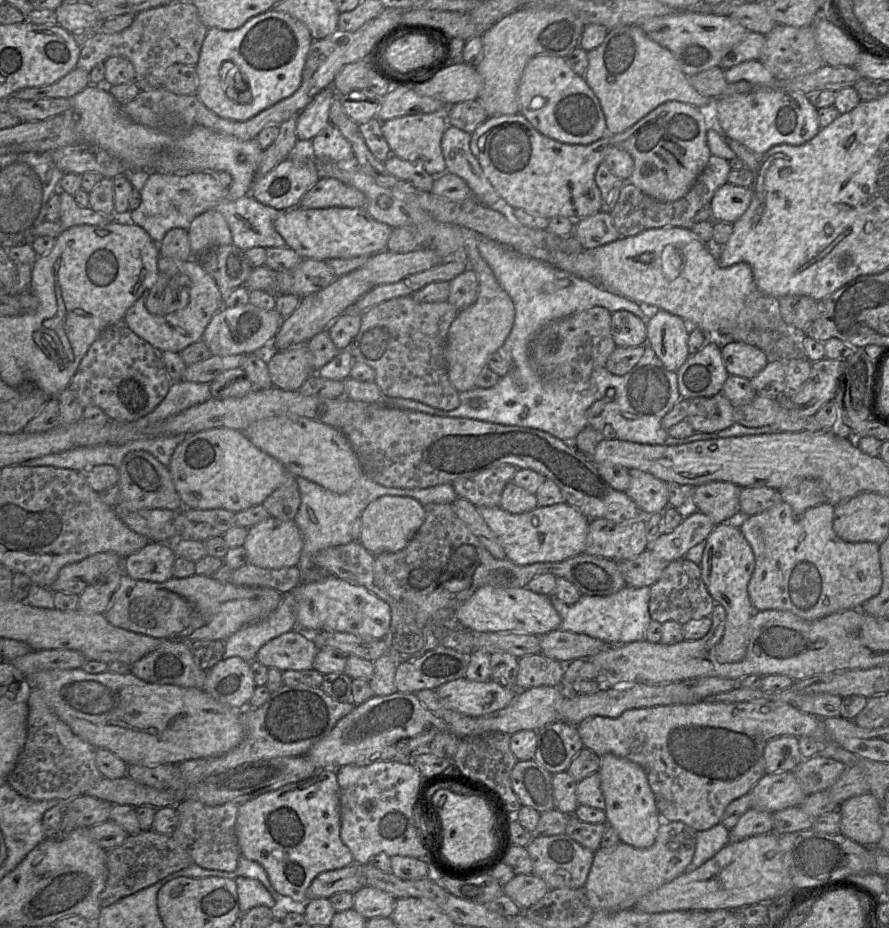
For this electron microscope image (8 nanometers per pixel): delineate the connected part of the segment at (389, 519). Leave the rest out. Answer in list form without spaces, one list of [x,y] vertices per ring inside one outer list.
[[[384,495],[363,510],[359,542],[373,555],[397,552],[407,546],[425,519],[424,506],[407,496]]]

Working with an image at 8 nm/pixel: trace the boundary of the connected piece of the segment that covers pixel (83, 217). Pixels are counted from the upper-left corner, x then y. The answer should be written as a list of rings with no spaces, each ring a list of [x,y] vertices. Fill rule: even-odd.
[[[59,191],[59,194],[60,215],[58,221],[64,228],[83,224],[102,225],[112,220],[112,217],[94,211],[90,207],[80,207],[74,197],[65,191]]]

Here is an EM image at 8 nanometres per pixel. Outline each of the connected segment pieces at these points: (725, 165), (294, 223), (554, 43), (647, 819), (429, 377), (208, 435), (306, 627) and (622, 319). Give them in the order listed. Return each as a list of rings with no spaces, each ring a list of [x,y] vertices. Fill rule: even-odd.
[[[711,155],[706,167],[696,179],[688,193],[673,202],[656,200],[630,182],[626,182],[613,210],[609,213],[612,222],[619,232],[620,237],[637,235],[643,231],[662,227],[682,227],[691,229],[695,224],[711,220],[711,200],[715,191],[727,183],[727,177],[731,168],[728,160]]]
[[[297,206],[288,210],[280,210],[278,217],[274,221],[274,228],[285,240],[286,246],[298,253],[303,259],[321,261],[371,256],[384,251],[392,232],[391,226],[373,219],[365,208],[344,207],[305,209]]]
[[[524,7],[486,30],[482,35],[482,58],[476,68],[483,81],[477,100],[488,116],[519,113],[518,87],[526,64],[538,55],[566,57],[579,46],[584,27],[572,12]]]
[[[606,754],[600,759],[598,773],[608,825],[617,831],[623,843],[642,849],[652,846],[663,819],[656,806],[645,770],[631,760]]]
[[[402,296],[381,302],[361,313],[361,326],[347,350],[354,360],[369,365],[375,371],[375,380],[383,397],[405,398],[422,402],[441,410],[459,406],[458,391],[450,382],[445,360],[449,328],[458,309],[448,301],[422,303],[412,296]]]
[[[213,428],[189,436],[176,447],[168,468],[183,508],[226,509],[234,513],[262,504],[291,475],[277,459],[256,447],[243,431],[230,428]]]
[[[333,574],[317,582],[302,582],[293,590],[297,606],[297,629],[304,632],[349,632],[384,639],[391,623],[389,605],[363,586]]]
[[[631,312],[611,314],[611,334],[617,347],[638,347],[647,343],[647,321]]]

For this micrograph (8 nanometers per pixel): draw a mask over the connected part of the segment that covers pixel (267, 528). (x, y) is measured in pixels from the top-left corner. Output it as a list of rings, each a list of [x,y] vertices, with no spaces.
[[[269,517],[248,529],[243,547],[248,563],[267,569],[297,566],[303,537],[293,520]]]

